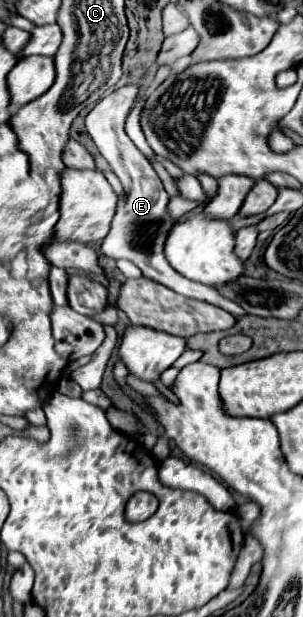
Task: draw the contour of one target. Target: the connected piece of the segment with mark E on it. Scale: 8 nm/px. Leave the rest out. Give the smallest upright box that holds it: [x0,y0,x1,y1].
[85,85,247,319]

